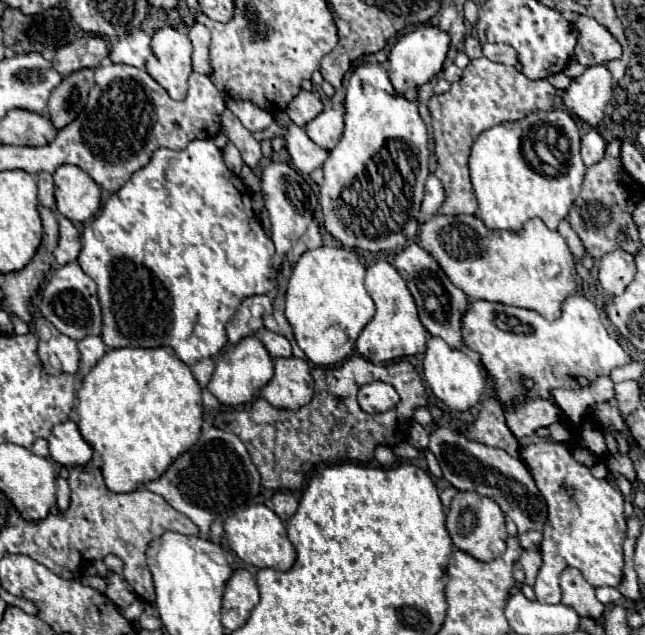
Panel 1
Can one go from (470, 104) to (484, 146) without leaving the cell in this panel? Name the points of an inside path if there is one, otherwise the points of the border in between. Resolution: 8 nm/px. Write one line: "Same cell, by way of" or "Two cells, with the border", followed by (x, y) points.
Two cells, with the border (475, 215), (477, 212), (477, 200), (473, 193), (469, 175), (469, 157), (474, 142), (484, 130), (489, 130), (498, 124), (528, 120)

